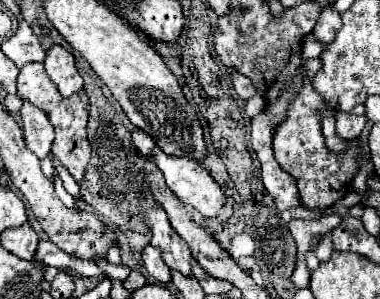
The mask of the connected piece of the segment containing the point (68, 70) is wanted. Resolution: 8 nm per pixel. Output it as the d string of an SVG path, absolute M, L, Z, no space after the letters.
M52 45L46 51L44 67L46 67L48 77L58 85L58 89L64 97L70 97L82 89L82 77L76 71L74 55L70 51L66 51L62 45Z

